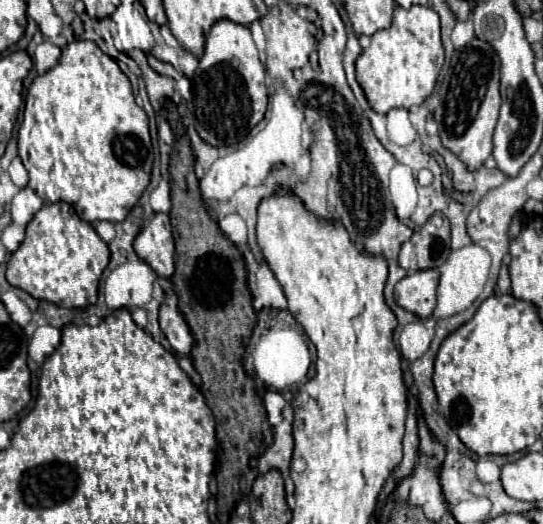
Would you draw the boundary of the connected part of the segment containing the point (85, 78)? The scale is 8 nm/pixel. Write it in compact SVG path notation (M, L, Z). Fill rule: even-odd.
M75 40L67 44L57 66L33 80L19 128L19 156L29 172L29 188L47 204L69 202L85 222L123 222L139 202L143 190L149 186L153 166L149 118L145 110L135 104L129 78L95 42Z

